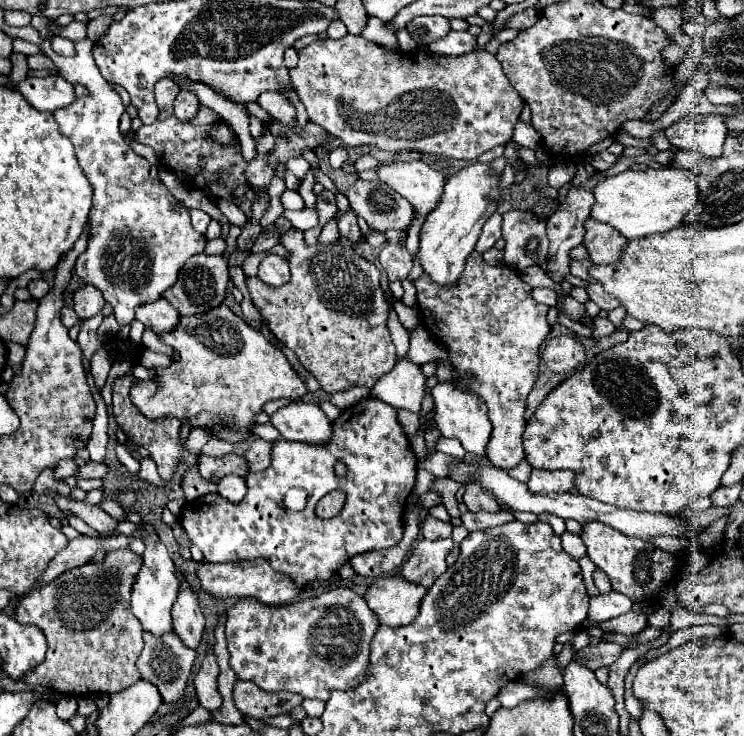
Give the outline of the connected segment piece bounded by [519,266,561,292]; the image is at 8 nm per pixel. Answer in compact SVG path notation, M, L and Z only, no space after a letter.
M531 266L531 268L523 270L523 272L519 274L519 278L521 278L525 284L529 284L529 286L549 286L549 288L553 288L553 290L557 290L557 292L561 290L559 284L555 284L553 280L549 280L549 276L543 272L541 266Z

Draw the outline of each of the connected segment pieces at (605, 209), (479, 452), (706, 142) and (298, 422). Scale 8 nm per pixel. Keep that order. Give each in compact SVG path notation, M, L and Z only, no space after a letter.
M647 168L641 172L625 170L597 184L597 192L593 192L595 204L591 208L591 216L599 222L611 224L627 240L645 234L661 234L679 226L695 206L695 200L699 196L695 188L695 174L679 168Z
M456 380L441 382L431 389L434 400L435 422L441 436L446 438L459 438L461 446L475 456L483 456L487 448L487 440L491 438L491 422L487 418L487 408L477 396L471 396L471 392L463 392Z
M695 116L683 118L665 128L665 136L675 148L699 150L705 156L719 156L727 138L723 116Z
M289 404L281 410L277 410L271 416L271 424L281 432L281 438L291 440L291 442L305 442L305 444L329 444L333 436L331 422L327 420L325 412L317 404Z

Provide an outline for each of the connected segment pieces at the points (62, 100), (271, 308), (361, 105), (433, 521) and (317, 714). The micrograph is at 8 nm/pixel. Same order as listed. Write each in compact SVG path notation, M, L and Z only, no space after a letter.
M59 76L47 78L25 78L19 82L17 90L41 112L53 112L59 108L69 106L75 100L75 90L69 82Z
M291 228L285 234L281 234L281 242L291 252L291 280L283 288L273 288L263 284L259 278L247 278L245 284L253 306L267 320L269 330L297 354L299 362L319 380L325 392L335 394L351 386L371 388L383 374L387 374L393 368L397 360L395 344L387 330L389 304L379 286L381 272L373 262L359 256L351 248L351 244L347 244L347 240L329 246L307 246L303 240L303 232Z
M347 34L339 40L311 42L299 50L297 68L289 70L309 120L339 138L345 146L377 146L387 152L413 148L417 152L451 160L477 160L497 144L507 144L519 122L523 100L501 70L499 60L485 48L455 58L415 48L411 52L385 50L363 36Z
M423 516L421 524L423 524L423 538L425 540L439 540L439 538L449 538L451 536L453 526L449 522L441 522L433 516Z
M303 700L301 706L305 708L307 716L311 716L311 718L321 718L321 714L325 710L325 702L319 702L319 700Z

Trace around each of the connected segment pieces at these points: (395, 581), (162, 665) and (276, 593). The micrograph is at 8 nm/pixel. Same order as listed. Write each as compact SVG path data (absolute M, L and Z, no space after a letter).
M383 576L367 588L365 602L379 618L379 624L399 628L415 620L425 592L427 588L411 584L401 576Z
M149 632L143 634L145 638L145 648L139 656L139 672L143 680L149 680L153 686L157 686L157 690L161 692L161 698L165 704L177 702L183 696L183 690L187 686L187 678L191 674L193 668L193 660L195 660L195 650L187 648L179 636L175 632L163 634L163 636L153 636Z
M243 560L243 562L227 562L227 564L211 564L201 562L197 566L197 578L201 588L213 598L255 598L269 606L279 606L293 602L301 592L293 584L293 580L281 572L275 572L267 560Z

